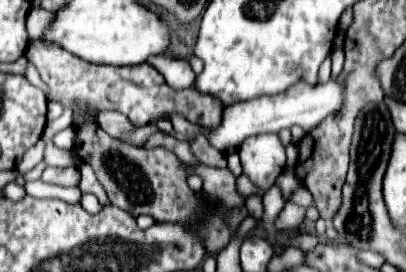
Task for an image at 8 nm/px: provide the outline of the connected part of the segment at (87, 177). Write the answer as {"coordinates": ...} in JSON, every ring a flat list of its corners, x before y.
{"coordinates":[[80,164,80,172,82,172,80,188,82,188,84,192,92,192,94,196,98,196,100,204,102,204,102,206,106,206,106,204,108,204,108,198,106,198,106,194,104,194,104,188,102,188,102,186,100,186,100,182,96,180,96,176,90,172,90,168,88,168,86,164]]}

